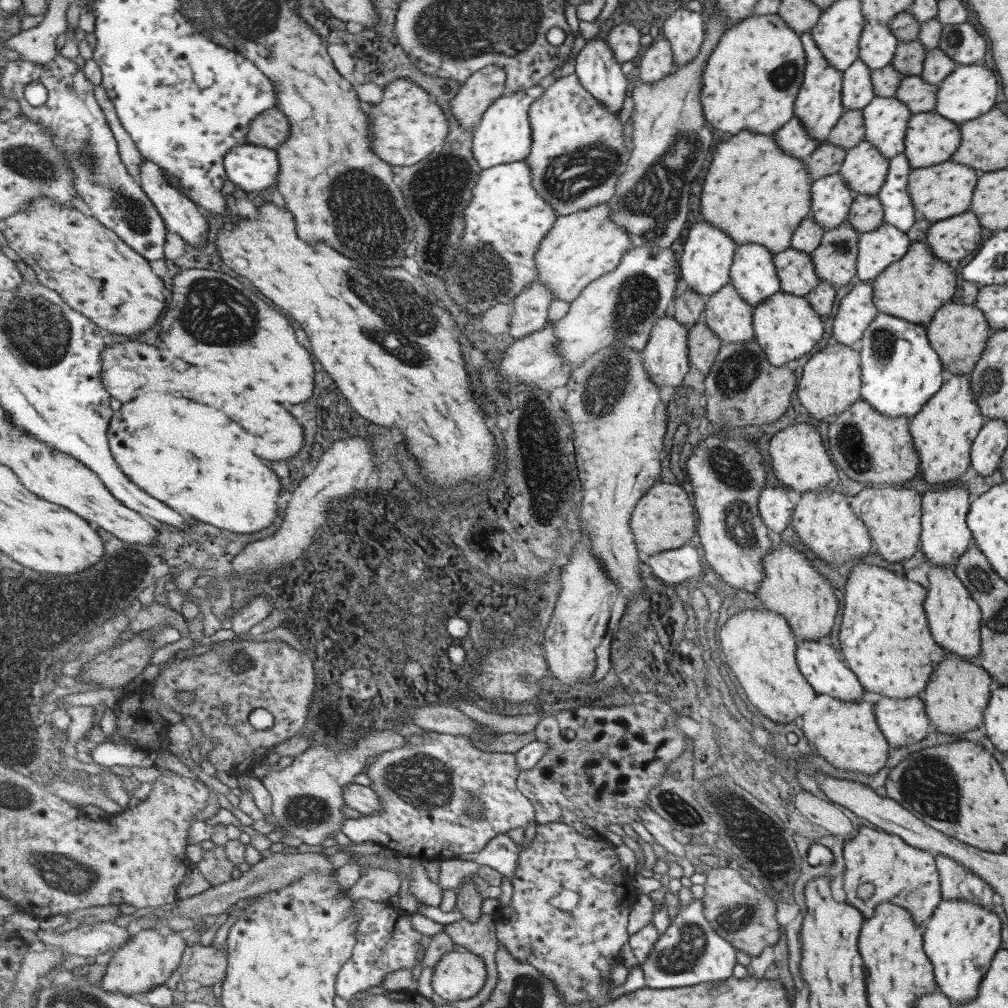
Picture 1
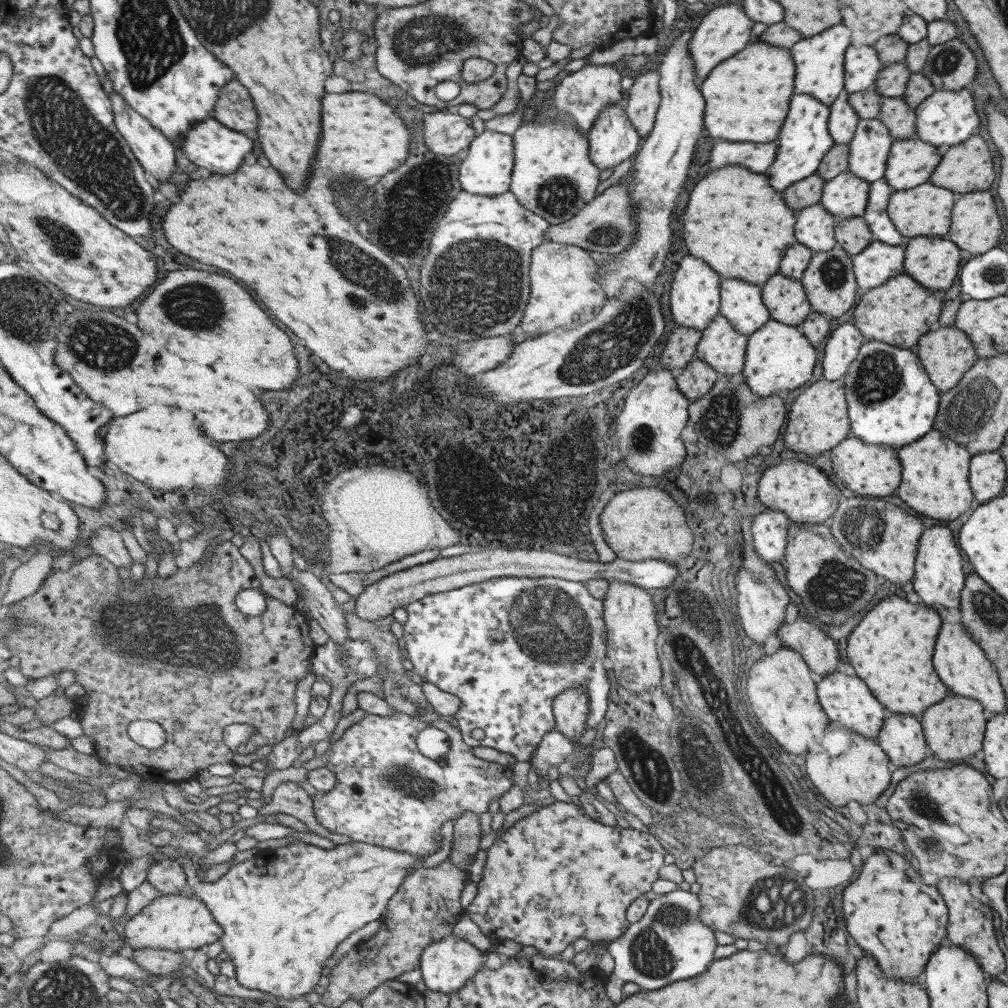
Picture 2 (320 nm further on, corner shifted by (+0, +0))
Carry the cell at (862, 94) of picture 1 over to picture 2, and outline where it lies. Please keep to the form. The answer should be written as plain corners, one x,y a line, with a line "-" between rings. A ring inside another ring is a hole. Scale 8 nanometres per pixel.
843,88
835,101
828,106
826,125
833,144
848,144
859,120
854,109
847,103
847,96
849,93

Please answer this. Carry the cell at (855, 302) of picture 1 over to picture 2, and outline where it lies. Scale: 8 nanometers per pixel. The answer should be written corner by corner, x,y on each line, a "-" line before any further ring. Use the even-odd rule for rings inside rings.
851,320
836,327
827,338
821,360
822,375
825,380
842,379
859,347
867,340
851,323

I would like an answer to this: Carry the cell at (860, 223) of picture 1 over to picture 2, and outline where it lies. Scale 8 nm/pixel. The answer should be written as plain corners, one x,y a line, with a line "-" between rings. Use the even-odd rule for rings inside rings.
853,216
835,224
834,240
838,247
853,256
859,254
874,238
862,217

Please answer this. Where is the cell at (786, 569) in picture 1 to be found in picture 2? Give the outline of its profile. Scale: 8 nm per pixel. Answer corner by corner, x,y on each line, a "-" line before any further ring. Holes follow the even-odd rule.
797,616
794,622
783,621
776,638
801,656
815,678
834,672
840,662
836,644
809,617

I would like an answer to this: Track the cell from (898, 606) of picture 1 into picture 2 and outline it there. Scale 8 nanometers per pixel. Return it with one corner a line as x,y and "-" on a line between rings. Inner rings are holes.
889,596
877,603
873,610
869,610
857,624
857,628
853,628
846,644
848,663
853,666
855,674
867,684
871,694
884,706
886,713
920,716
931,704
937,704
947,695
946,686
939,680
931,666
931,654
940,623
941,618
931,607
913,605
905,599

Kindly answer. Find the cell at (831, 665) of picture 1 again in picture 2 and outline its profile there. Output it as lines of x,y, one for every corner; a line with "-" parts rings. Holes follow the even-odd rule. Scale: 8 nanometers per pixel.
834,670
826,676
816,677
815,684
819,704
828,720
832,720
865,738
875,740
883,724
883,719
886,717
886,711
884,706
871,696
867,686
857,676
843,675
843,673

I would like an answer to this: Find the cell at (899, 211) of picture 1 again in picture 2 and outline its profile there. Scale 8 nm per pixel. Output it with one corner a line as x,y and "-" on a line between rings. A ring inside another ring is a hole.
884,177
870,182
866,207
861,217
874,240
891,246
900,246
904,245
905,239
895,230
886,213
888,198
892,191

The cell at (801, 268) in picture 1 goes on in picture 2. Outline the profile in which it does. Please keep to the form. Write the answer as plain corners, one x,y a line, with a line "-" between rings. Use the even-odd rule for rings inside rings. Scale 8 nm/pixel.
778,272
770,276
761,286
762,300
771,319
781,324
798,326
800,322
811,312
809,303
799,279
787,278

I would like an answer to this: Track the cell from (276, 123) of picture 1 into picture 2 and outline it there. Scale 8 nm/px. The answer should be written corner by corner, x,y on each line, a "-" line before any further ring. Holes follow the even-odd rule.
237,79
229,83
219,96
214,117
227,128
238,129
239,132
254,134
258,130
259,115
255,100

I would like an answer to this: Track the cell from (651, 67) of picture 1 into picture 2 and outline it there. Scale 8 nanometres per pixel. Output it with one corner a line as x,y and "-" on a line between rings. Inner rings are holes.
648,68
635,75
629,84
629,99
624,103
626,113
644,140
654,131
658,110
662,104
661,77
656,68

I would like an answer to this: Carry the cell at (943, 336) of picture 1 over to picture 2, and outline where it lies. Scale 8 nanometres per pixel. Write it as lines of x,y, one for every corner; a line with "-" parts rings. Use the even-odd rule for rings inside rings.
935,325
929,332
922,334
914,348
922,367
928,374
931,384
940,392
953,388
963,373
971,368
977,359
972,342
958,328

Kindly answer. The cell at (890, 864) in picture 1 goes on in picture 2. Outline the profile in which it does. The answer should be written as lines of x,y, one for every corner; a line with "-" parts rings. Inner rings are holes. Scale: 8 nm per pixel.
886,848
873,849
872,854
863,860
857,878
842,890
842,915
846,931
864,954
875,959
886,978
902,980
903,983
920,981
925,963
946,937
948,910
936,887
923,884
918,872
909,867
902,854

